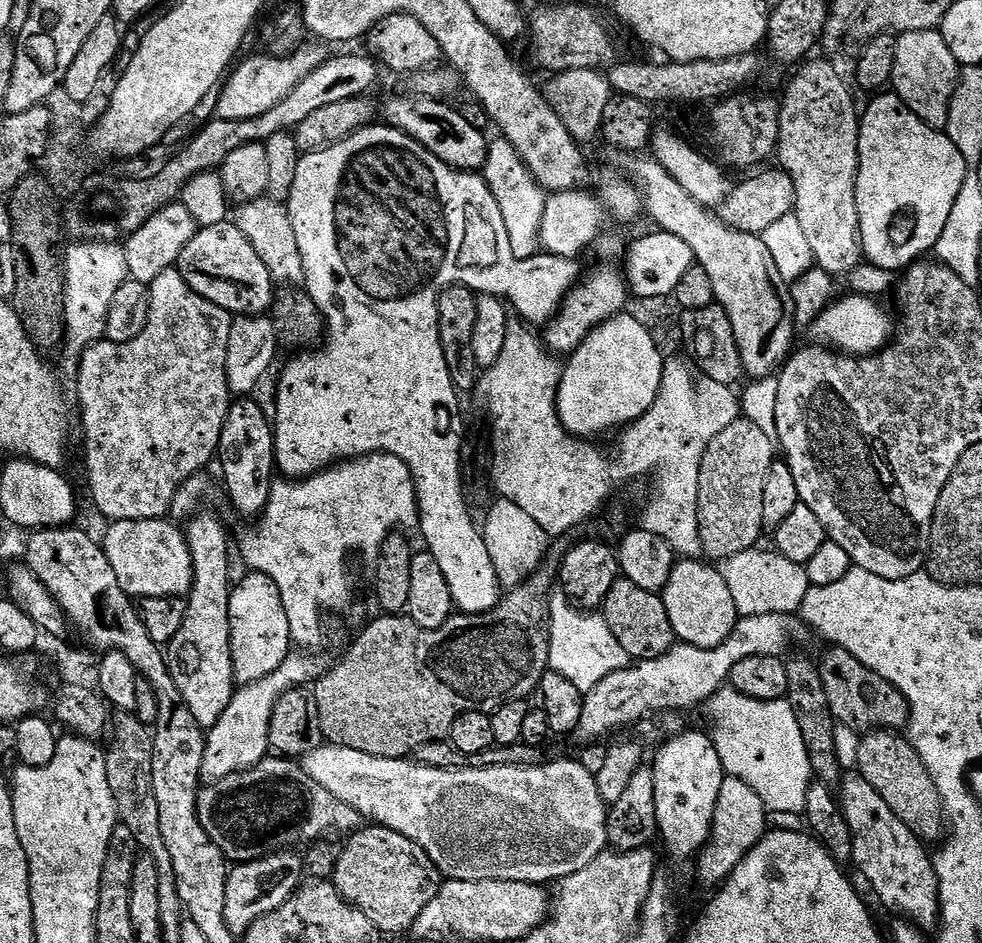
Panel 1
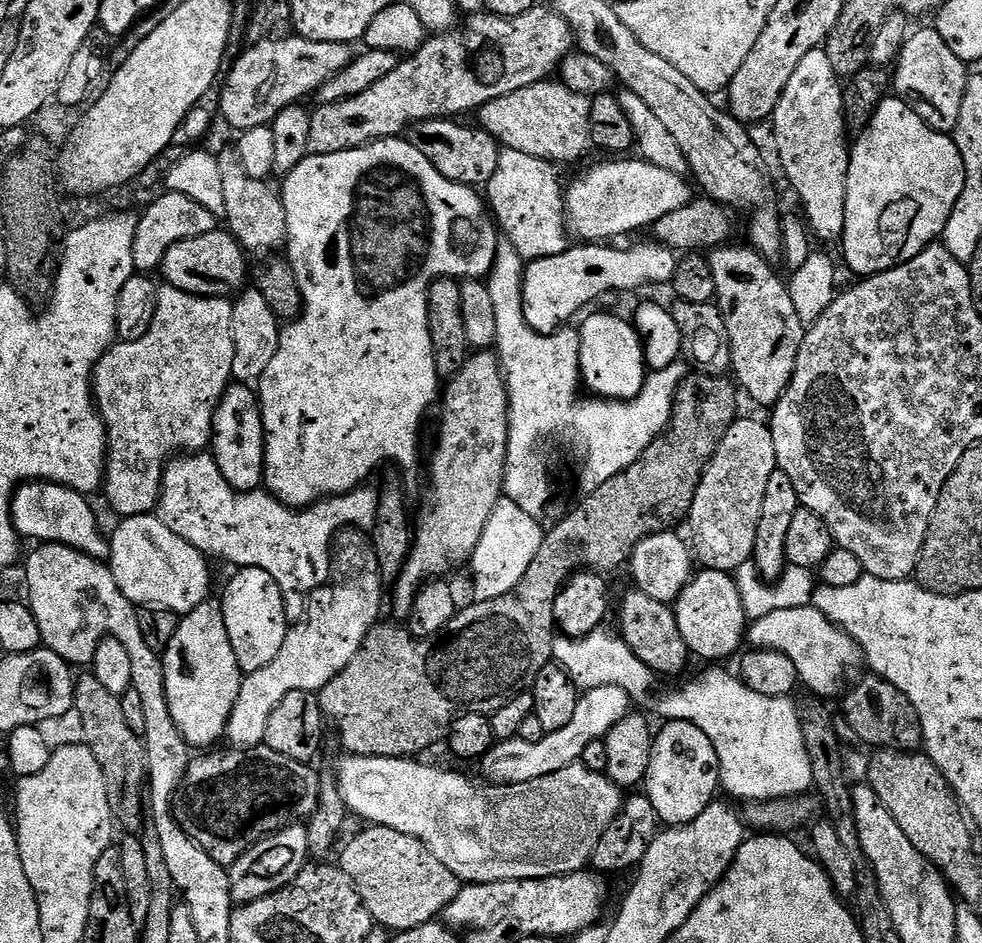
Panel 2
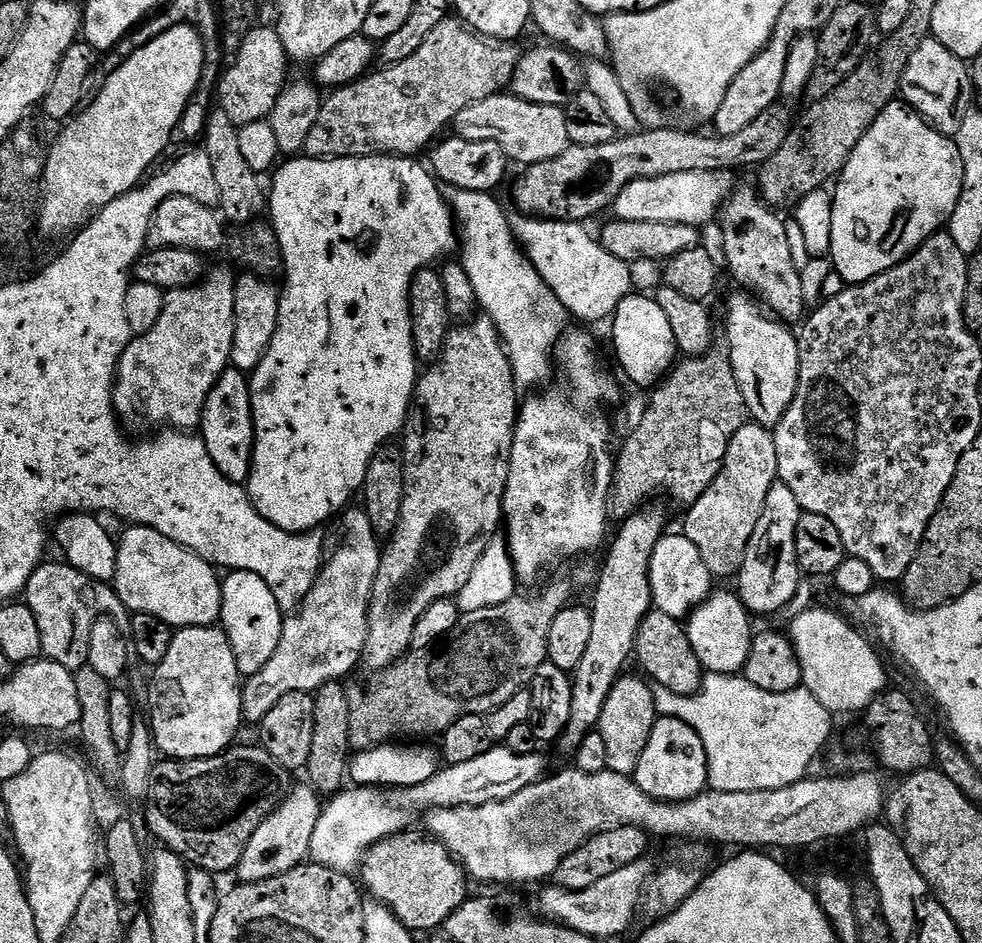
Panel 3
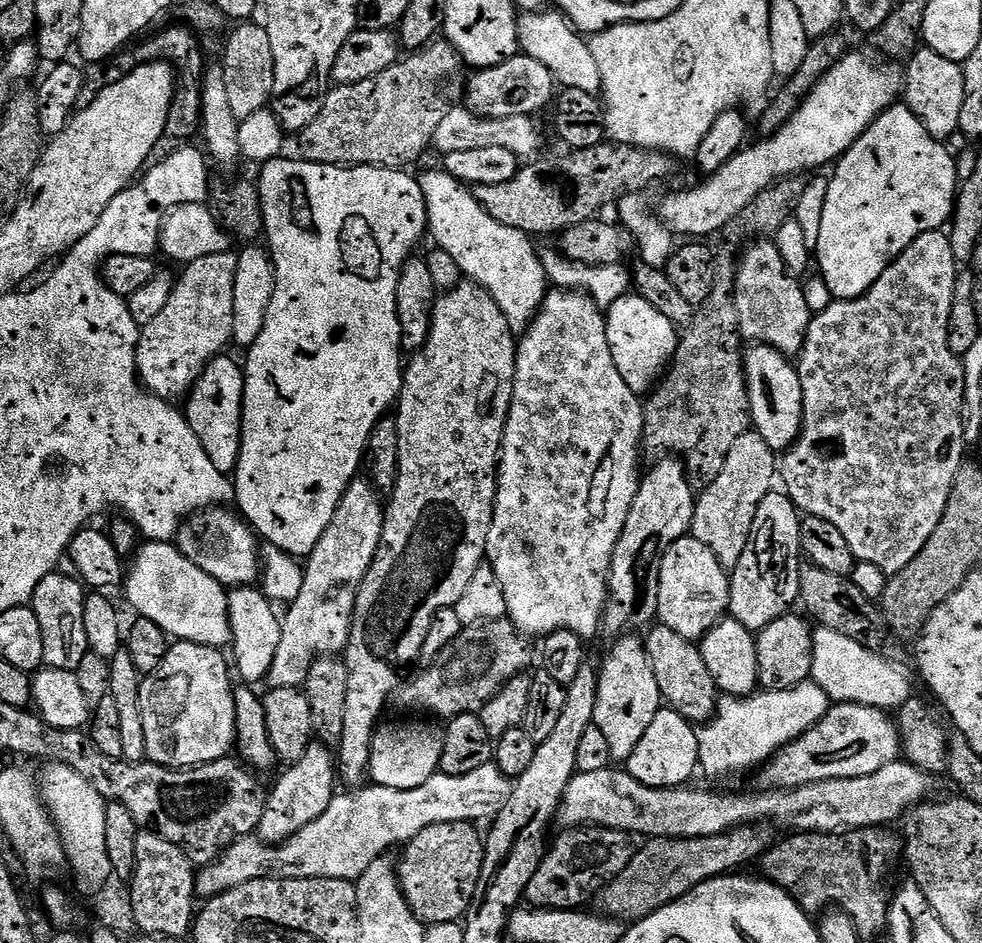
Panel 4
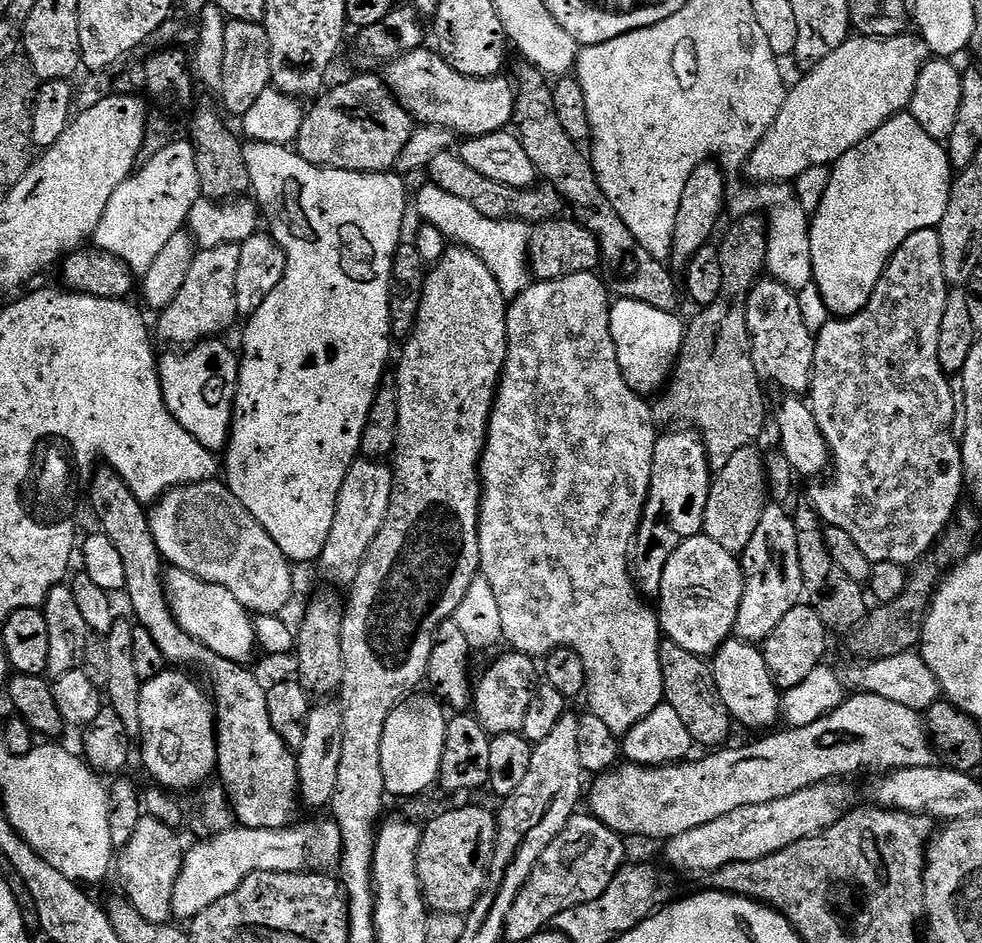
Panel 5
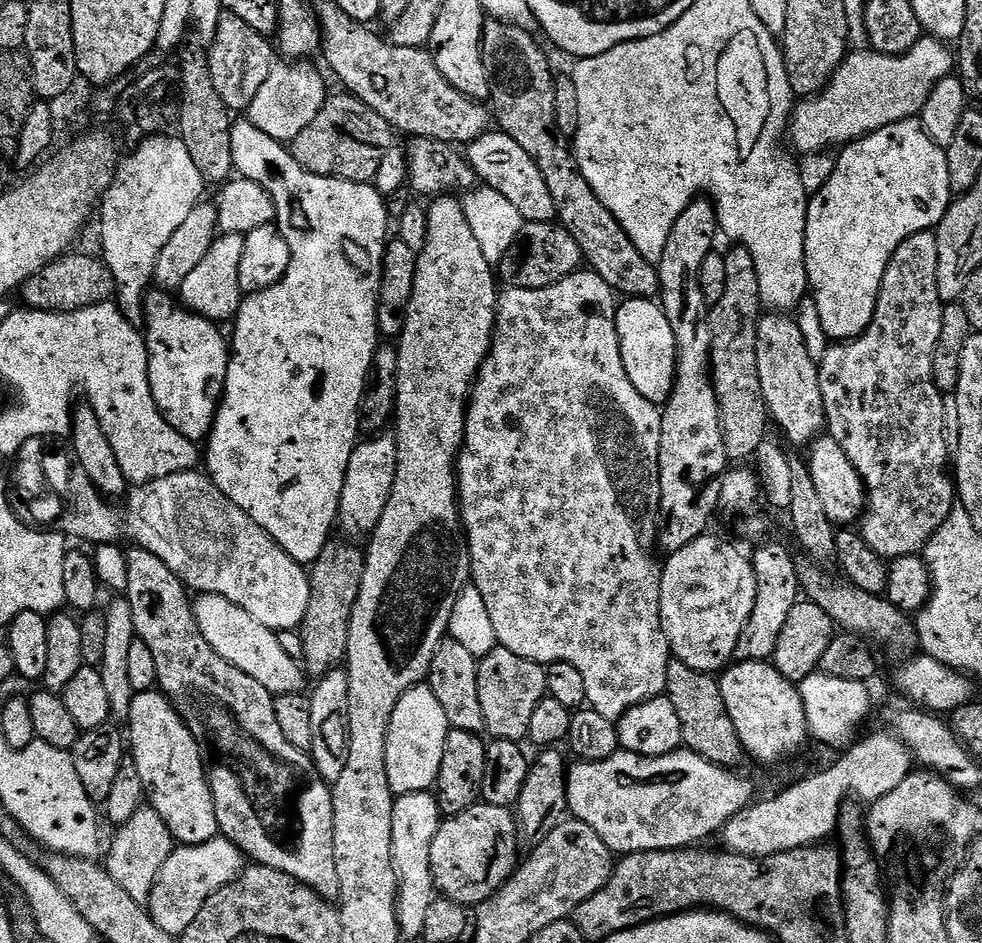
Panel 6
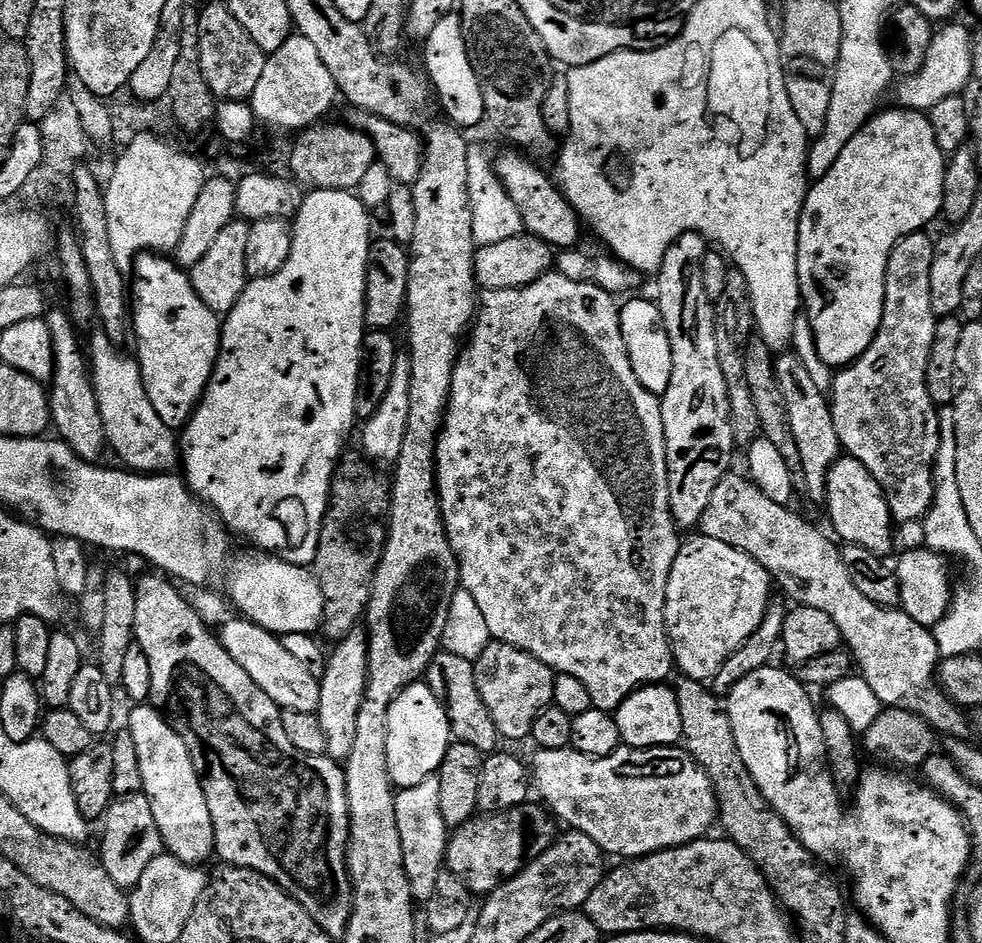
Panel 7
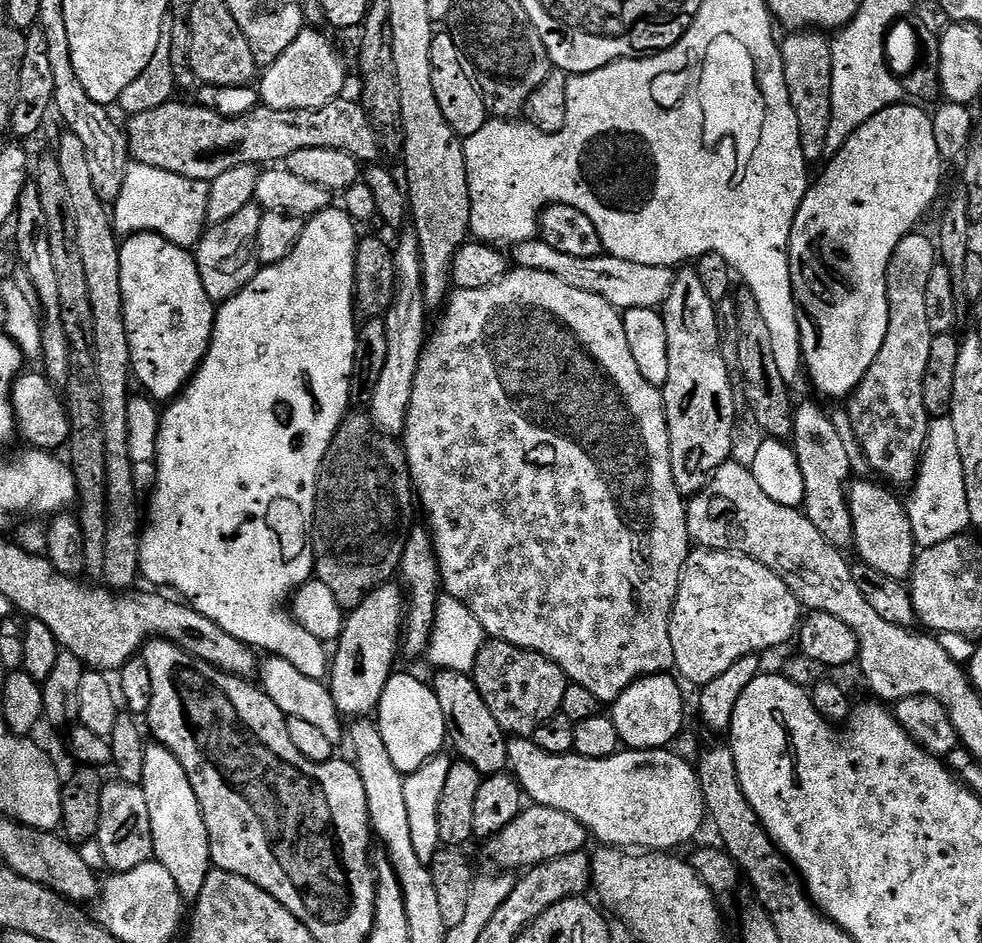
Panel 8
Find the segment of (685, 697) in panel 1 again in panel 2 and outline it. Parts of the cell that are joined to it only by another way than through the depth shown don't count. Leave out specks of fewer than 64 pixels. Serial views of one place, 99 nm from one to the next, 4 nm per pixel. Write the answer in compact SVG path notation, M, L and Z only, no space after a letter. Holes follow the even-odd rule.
M795 608L794 610L774 610L774 614L766 614L766 618L751 621L746 628L746 640L752 648L769 648L775 652L784 652L790 662L794 662L794 670L798 670L800 684L808 687L811 695L819 698L832 696L841 691L840 683L844 680L844 671L852 668L862 660L860 647L848 637L836 624L831 624L817 608ZM598 686L584 692L578 706L574 706L570 723L562 726L562 730L545 732L542 742L522 742L517 738L493 743L492 749L479 761L478 767L484 775L481 777L490 784L521 784L534 782L534 778L546 778L546 774L558 774L558 770L577 763L592 740L603 740L623 716L629 715L628 704L630 697L618 686Z

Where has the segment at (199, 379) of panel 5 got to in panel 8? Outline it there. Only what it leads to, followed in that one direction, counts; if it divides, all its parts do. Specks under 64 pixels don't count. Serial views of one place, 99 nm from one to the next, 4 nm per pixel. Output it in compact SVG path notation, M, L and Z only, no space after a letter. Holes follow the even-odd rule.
M136 232L120 245L122 272L122 302L126 338L130 344L131 375L141 384L153 401L171 402L183 392L188 381L204 360L212 341L212 327L216 321L217 305L206 294L198 274L196 257L189 249L178 246L153 232Z

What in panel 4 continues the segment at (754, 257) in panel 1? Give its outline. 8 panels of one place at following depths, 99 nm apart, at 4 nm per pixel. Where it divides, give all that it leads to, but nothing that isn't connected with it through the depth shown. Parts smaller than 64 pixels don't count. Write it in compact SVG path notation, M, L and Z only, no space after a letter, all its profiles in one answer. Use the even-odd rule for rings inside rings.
M756 344L755 346L749 347L752 349L747 349L744 352L744 377L748 383L748 397L750 398L750 414L752 415L752 428L758 433L762 438L766 438L766 446L770 446L773 452L777 454L783 454L788 451L789 448L795 443L797 437L800 436L800 426L802 424L802 382L800 381L800 373L798 371L797 365L793 363L789 357L784 356L778 350L769 348L766 344Z

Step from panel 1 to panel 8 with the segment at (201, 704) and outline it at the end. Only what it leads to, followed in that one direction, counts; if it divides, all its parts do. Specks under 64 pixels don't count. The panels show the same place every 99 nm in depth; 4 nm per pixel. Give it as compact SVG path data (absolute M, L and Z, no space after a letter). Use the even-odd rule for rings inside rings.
M155 742L146 744L142 748L144 765L139 785L144 789L146 806L150 810L152 854L156 863L170 870L170 878L174 878L174 886L178 886L181 901L195 902L198 894L202 894L206 874L214 867L206 822L198 798L194 798L194 786L190 786L190 778L186 778L186 770L182 770L182 762L178 762L166 746Z

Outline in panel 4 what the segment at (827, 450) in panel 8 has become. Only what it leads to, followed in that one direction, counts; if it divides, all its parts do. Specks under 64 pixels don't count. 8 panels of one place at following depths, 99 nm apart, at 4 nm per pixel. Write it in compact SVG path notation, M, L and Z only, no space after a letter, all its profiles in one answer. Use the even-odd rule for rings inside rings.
M775 239L753 240L745 248L748 249L739 253L736 266L740 335L745 341L766 344L789 358L799 357L814 315L806 304L804 285L789 270Z

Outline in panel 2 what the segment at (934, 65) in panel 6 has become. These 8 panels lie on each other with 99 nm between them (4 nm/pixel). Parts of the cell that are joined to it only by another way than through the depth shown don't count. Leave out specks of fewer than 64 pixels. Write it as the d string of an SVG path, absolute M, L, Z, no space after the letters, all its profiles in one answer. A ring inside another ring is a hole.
M616 158L613 164L600 164L580 176L564 192L564 215L566 228L580 242L612 242L615 236L624 236L627 232L636 232L639 228L651 229L658 218L666 218L674 210L682 210L694 199L694 188L685 177L670 174L660 166L654 166L649 160L635 158Z

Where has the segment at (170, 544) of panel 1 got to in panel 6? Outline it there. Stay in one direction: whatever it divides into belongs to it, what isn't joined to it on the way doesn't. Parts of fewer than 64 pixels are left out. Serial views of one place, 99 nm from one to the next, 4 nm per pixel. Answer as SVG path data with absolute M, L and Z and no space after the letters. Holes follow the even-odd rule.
M200 594L195 597L194 611L198 630L202 630L202 638L210 642L213 650L222 654L226 662L238 666L238 670L250 674L254 682L262 682L262 686L266 686L273 697L295 696L305 691L306 673L297 657L280 644L277 633L262 626L262 622L254 622L246 610L234 606L234 602L221 596Z

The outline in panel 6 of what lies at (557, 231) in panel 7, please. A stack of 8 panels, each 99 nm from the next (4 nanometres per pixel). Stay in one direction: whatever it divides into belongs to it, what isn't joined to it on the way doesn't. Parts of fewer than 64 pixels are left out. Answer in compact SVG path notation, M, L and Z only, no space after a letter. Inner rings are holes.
M489 130L467 145L466 159L476 171L477 181L498 190L498 194L510 202L512 211L521 221L551 224L556 220L554 198L550 198L550 189L546 187L546 178L542 178L542 170L534 166L534 158L530 158L530 154L526 154L526 150L522 150L514 138L499 130Z

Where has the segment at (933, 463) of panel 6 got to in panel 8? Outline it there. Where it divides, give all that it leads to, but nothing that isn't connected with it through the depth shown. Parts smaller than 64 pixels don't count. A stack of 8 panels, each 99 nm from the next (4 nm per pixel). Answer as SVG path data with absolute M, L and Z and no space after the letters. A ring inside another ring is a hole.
M913 234L902 238L898 246L894 246L894 254L890 254L890 262L886 270L886 294L888 295L888 329L886 342L882 342L882 350L878 350L878 358L866 370L862 382L852 391L846 400L846 411L854 426L856 441L862 446L864 456L868 459L869 469L874 473L881 472L889 485L911 485L920 470L920 458L928 444L928 426L930 417L926 410L926 402L922 402L922 378L926 378L926 362L930 362L930 342L933 335L930 324L926 322L926 286L930 282L930 274L938 266L938 248L928 236Z

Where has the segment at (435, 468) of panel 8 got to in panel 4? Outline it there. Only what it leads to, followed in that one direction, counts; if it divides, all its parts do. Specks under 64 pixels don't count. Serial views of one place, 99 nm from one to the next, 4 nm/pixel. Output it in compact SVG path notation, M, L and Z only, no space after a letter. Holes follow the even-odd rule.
M549 291L542 306L536 311L536 317L529 322L516 345L514 394L500 447L500 466L496 469L496 501L494 518L490 522L486 557L486 563L494 570L498 582L502 582L502 594L506 594L507 619L525 636L543 638L554 630L570 630L579 636L591 638L595 632L601 631L604 604L608 600L608 575L610 562L614 558L614 546L618 546L618 538L622 538L626 514L630 514L634 498L640 489L640 448L642 449L643 444L644 406L638 393L630 390L626 382L622 382L622 374L618 374L618 366L614 366L614 354L610 354L610 342L606 338L605 313L583 292ZM629 634L619 637L613 644L616 645L598 664L598 702L594 706L592 723L602 730L602 735L607 739L613 761L627 762L630 754L637 749L638 742L646 735L650 722L654 722L654 714L660 712L662 697L643 639Z

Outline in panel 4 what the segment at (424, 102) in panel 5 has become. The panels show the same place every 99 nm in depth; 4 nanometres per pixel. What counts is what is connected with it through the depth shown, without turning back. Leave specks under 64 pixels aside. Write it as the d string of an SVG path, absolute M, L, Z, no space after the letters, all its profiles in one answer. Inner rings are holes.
M518 55L493 68L481 68L471 73L468 80L466 106L474 114L486 118L535 117L544 107L553 103L558 92L556 80L538 58Z

